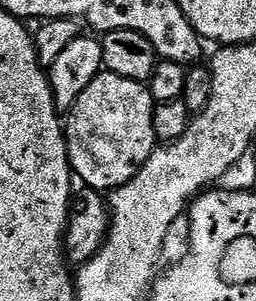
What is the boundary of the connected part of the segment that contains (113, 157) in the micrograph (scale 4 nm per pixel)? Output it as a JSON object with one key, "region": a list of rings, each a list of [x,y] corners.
{"region":[[[101,72],[96,79],[93,80],[86,88],[86,92],[82,92],[82,96],[78,96],[78,100],[72,105],[71,110],[66,114],[66,125],[64,127],[64,138],[68,142],[68,163],[72,165],[72,173],[77,179],[84,181],[83,185],[90,190],[99,190],[101,192],[111,192],[117,190],[122,184],[126,184],[130,180],[134,180],[134,176],[138,176],[138,172],[142,168],[142,164],[146,164],[146,160],[150,160],[150,156],[157,148],[158,139],[154,132],[154,112],[156,106],[152,101],[147,85],[143,82],[135,82],[134,80],[126,80],[126,76],[118,76]]]}

